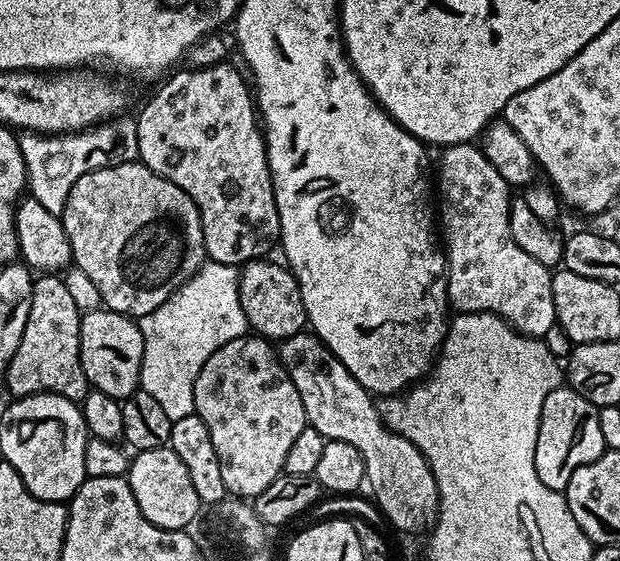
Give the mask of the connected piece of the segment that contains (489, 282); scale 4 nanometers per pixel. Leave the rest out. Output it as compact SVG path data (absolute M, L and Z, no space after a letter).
M448 145L441 150L442 162L438 165L438 173L436 169L436 213L440 218L440 241L444 246L446 255L446 272L448 280L446 283L446 295L451 306L455 305L458 313L495 313L500 319L507 321L511 327L518 333L523 333L525 337L545 338L546 332L551 328L555 328L556 307L552 299L552 283L550 282L552 273L546 267L532 267L532 262L528 255L524 255L524 251L520 251L520 247L516 247L516 239L512 239L512 231L510 230L510 203L512 200L511 190L508 188L506 180L496 171L496 167L479 163L474 165L474 161L469 157L463 146Z

